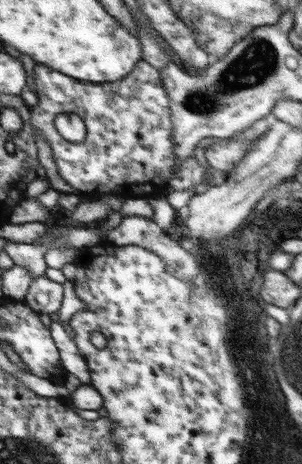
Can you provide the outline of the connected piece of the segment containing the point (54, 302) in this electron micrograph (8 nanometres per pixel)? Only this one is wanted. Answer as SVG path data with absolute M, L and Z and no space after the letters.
M47 276L35 278L26 301L37 312L57 314L65 301L65 285Z

